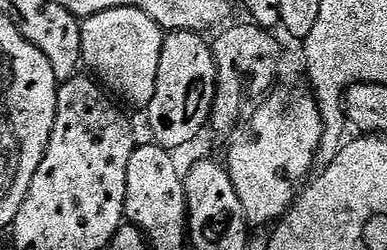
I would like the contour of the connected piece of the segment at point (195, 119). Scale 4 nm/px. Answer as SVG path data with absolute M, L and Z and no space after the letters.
M196 32L166 35L159 58L155 98L147 109L156 143L168 150L185 148L210 123L217 97L217 63L210 41Z

